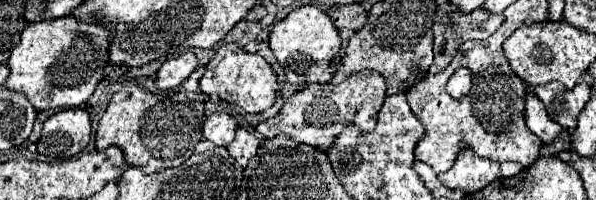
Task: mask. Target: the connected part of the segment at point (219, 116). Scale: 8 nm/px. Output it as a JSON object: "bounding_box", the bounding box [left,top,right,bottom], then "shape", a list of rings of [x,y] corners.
{"bounding_box":[203,113,237,147],"shape":[[[213,113],[207,117],[203,125],[205,139],[223,147],[235,139],[235,131],[237,131],[237,121],[227,113]]]}

